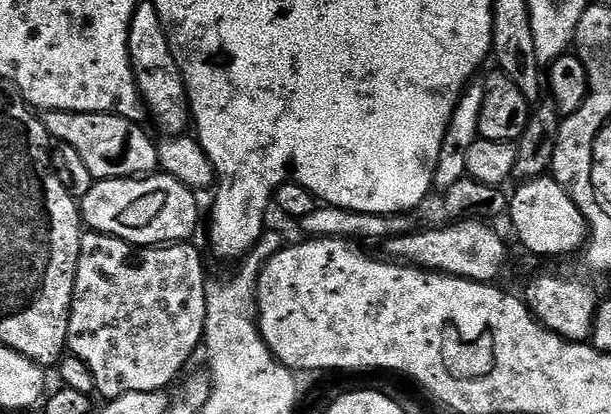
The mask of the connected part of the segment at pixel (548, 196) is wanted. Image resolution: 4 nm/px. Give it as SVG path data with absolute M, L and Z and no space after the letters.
M542 177L540 179L530 179L528 181L522 182L520 184L521 188L518 189L514 195L511 195L511 198L508 200L507 203L507 215L508 218L513 218L513 227L517 230L517 239L519 242L522 243L523 246L526 247L527 250L530 251L533 255L569 255L572 251L580 252L582 248L586 246L587 243L587 236L589 234L589 225L586 223L585 218L583 217L583 213L577 206L575 205L575 201L571 196L567 194L562 187L557 184L556 179L552 177Z

